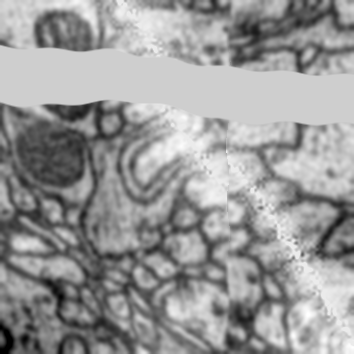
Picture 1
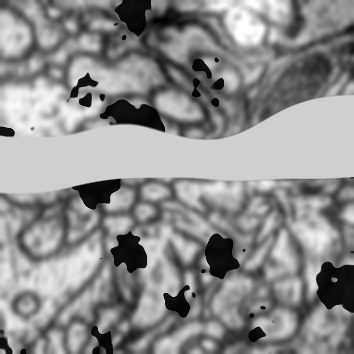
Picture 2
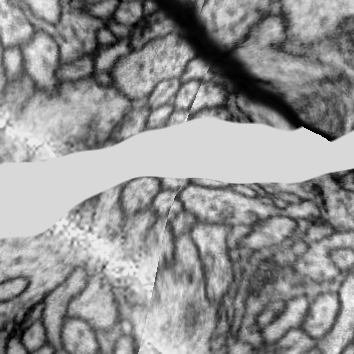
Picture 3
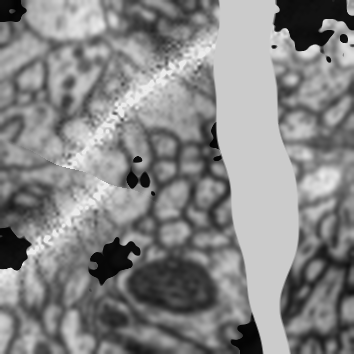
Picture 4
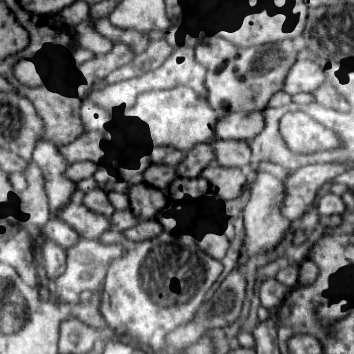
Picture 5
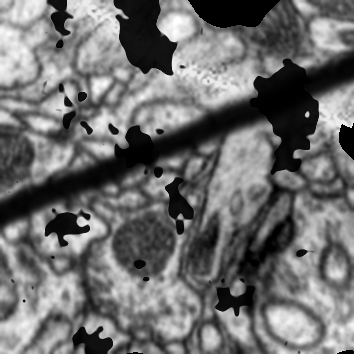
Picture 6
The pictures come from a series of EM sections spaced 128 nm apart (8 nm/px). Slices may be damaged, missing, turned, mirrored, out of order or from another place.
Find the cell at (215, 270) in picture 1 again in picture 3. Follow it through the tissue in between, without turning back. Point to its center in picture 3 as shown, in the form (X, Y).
(183, 221)

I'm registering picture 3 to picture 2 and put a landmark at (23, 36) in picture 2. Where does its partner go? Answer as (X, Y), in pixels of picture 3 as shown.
(39, 33)

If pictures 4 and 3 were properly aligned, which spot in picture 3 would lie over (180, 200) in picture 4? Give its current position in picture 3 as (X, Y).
(144, 190)

